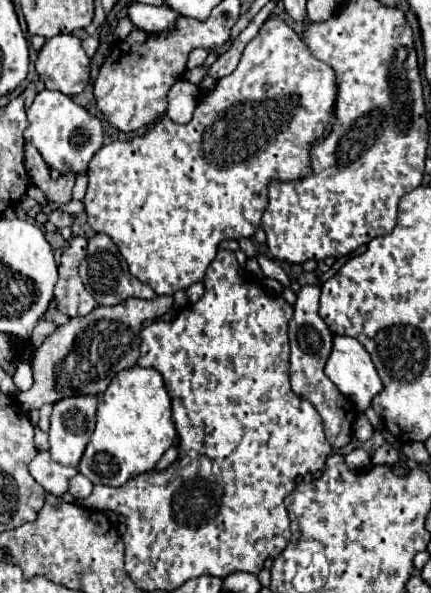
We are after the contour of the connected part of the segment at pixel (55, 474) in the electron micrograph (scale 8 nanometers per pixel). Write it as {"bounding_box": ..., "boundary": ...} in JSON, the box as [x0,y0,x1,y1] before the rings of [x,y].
{"bounding_box":[30,452,76,496],"boundary":[[[38,452],[36,458],[30,462],[30,474],[34,476],[34,480],[40,482],[44,490],[54,496],[62,496],[68,490],[68,480],[76,472],[76,468],[54,462],[48,452]]]}

